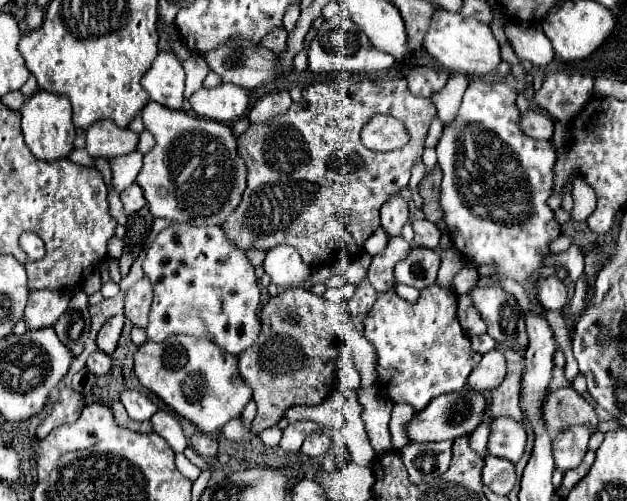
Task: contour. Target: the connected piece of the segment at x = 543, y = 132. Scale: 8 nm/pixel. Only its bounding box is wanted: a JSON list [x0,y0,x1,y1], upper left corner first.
[520,108,554,140]

